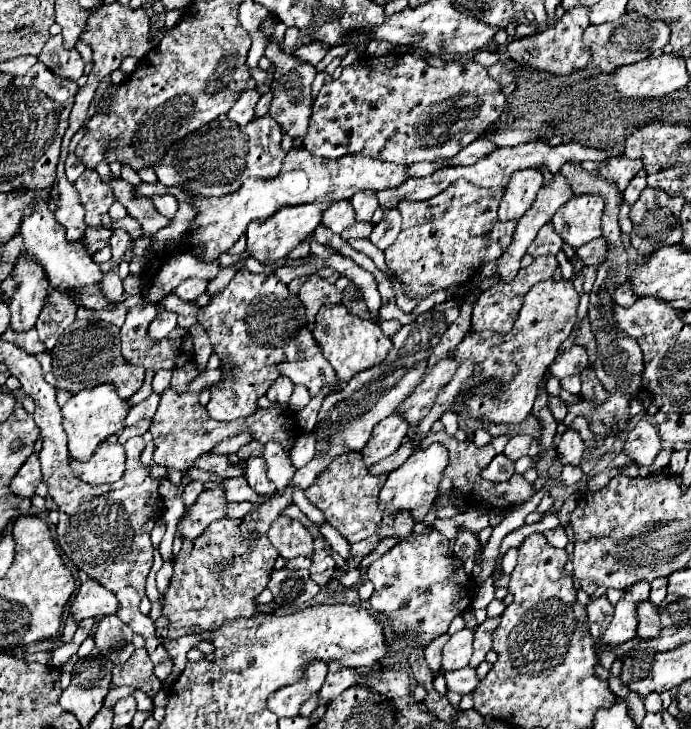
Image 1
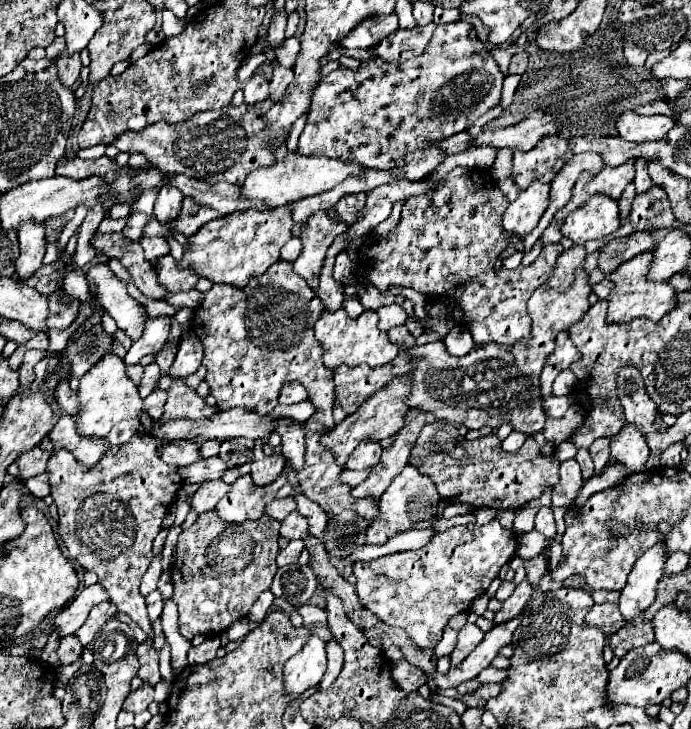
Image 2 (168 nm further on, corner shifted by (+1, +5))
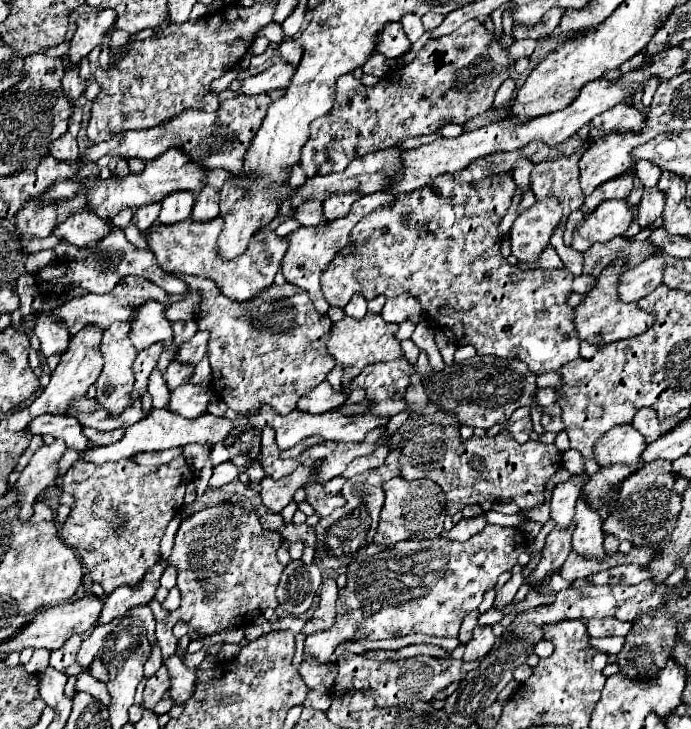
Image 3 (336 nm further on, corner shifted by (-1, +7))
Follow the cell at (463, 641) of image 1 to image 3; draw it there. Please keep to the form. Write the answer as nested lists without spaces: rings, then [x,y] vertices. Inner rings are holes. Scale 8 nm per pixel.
[[[477,626],[473,630],[473,638],[465,644],[463,660],[473,662],[473,660],[485,656],[491,650],[493,642],[495,642],[495,634],[491,632],[491,626]]]

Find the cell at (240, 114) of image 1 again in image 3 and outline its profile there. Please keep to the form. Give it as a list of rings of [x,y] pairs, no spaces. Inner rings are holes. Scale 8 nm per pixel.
[[[277,62],[269,70],[245,78],[241,84],[241,92],[243,94],[263,94],[269,90],[287,88],[293,72],[295,72],[295,66],[291,66],[287,62]]]

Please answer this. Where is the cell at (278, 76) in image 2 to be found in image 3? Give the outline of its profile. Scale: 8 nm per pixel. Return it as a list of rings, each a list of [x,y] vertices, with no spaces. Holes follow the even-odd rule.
[[[285,40],[285,42],[279,46],[279,52],[281,52],[281,58],[283,58],[287,64],[297,66],[297,62],[301,60],[301,46],[299,46],[295,40]]]

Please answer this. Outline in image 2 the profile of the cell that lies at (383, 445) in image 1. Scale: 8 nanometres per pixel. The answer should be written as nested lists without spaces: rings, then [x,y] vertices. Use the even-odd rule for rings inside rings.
[[[365,440],[361,442],[361,446],[355,450],[355,454],[351,454],[351,458],[347,460],[347,468],[351,470],[367,470],[367,468],[373,468],[379,458],[381,458],[381,444],[379,442],[373,442],[373,440]]]

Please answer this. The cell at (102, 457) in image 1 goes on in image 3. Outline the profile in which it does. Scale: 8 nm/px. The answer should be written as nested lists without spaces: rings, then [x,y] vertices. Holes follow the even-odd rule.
[[[45,414],[35,418],[29,424],[29,430],[33,434],[49,434],[57,440],[63,440],[67,448],[77,450],[79,454],[91,450],[95,444],[83,434],[83,424],[77,422],[77,418],[73,416],[53,416],[53,414]]]

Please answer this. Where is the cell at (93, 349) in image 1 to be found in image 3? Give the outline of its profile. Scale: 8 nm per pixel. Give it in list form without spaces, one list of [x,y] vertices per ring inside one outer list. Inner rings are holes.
[[[173,360],[173,362],[169,364],[169,368],[167,368],[167,372],[163,374],[163,378],[165,378],[169,390],[173,390],[173,388],[181,386],[191,374],[193,374],[193,368],[189,368],[189,366],[185,366],[185,364],[177,364],[177,362]]]

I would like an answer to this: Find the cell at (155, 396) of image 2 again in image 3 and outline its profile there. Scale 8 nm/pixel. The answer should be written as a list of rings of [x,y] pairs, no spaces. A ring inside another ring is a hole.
[[[181,384],[175,390],[169,392],[169,404],[167,410],[177,412],[179,416],[193,418],[207,410],[207,404],[211,400],[211,388],[207,384]]]

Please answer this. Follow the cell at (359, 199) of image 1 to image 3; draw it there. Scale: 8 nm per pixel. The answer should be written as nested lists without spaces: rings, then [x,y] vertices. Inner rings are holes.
[[[343,192],[343,194],[335,194],[335,196],[329,196],[329,200],[323,202],[323,212],[325,212],[325,218],[329,222],[337,220],[337,218],[345,218],[351,210],[351,204],[361,198],[361,196],[353,196],[353,192]]]

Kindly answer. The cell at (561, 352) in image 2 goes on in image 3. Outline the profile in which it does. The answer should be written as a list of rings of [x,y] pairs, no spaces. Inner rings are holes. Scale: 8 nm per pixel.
[[[571,136],[569,140],[565,140],[565,144],[549,148],[547,144],[533,140],[525,148],[521,148],[521,152],[491,154],[479,158],[477,162],[471,162],[461,172],[441,174],[433,180],[435,188],[425,186],[417,192],[397,196],[397,200],[389,208],[379,208],[365,216],[365,220],[361,220],[361,224],[353,228],[353,244],[349,244],[349,248],[345,248],[345,252],[341,252],[341,256],[337,256],[337,260],[333,260],[329,268],[325,268],[325,276],[321,276],[325,300],[331,306],[343,308],[353,294],[361,294],[365,296],[365,300],[373,300],[379,294],[395,298],[403,292],[409,292],[419,298],[423,310],[427,310],[429,318],[435,324],[447,326],[453,330],[453,334],[457,334],[457,344],[473,344],[477,348],[477,354],[481,356],[493,354],[499,358],[521,358],[535,374],[559,372],[561,366],[577,360],[579,356],[575,314],[573,308],[567,304],[567,298],[573,292],[571,284],[575,276],[567,268],[521,272],[519,268],[511,266],[499,252],[497,226],[499,220],[505,216],[515,192],[511,170],[519,158],[527,158],[531,162],[553,160],[563,154],[573,154],[583,142],[585,140],[579,136]],[[475,266],[497,268],[499,280],[493,292],[485,294],[485,290],[481,292],[481,286],[477,288]]]

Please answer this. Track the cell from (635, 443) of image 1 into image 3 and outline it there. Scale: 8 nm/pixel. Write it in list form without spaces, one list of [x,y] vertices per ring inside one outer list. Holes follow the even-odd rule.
[[[631,424],[615,426],[605,436],[601,436],[601,440],[597,440],[595,460],[605,468],[613,464],[623,464],[639,470],[643,464],[641,454],[645,446],[645,438]]]

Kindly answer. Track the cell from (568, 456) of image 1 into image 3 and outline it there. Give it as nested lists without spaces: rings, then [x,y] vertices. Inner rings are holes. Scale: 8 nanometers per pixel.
[[[581,494],[575,506],[575,532],[573,532],[573,550],[589,558],[605,556],[603,550],[603,528],[599,514],[585,502]]]

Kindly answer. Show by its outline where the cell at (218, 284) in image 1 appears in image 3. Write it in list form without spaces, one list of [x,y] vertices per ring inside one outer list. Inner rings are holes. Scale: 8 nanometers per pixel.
[[[189,292],[189,296],[177,304],[171,304],[165,310],[165,316],[169,316],[169,320],[189,320],[195,318],[199,312],[199,300],[201,294],[199,292]]]

